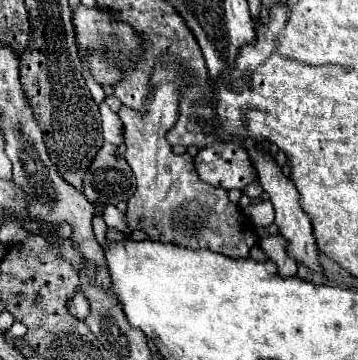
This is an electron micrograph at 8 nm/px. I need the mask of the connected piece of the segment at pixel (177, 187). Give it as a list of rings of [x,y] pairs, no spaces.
[[[166,54],[150,78],[150,102],[148,112],[140,118],[138,112],[122,106],[120,120],[124,124],[126,162],[136,176],[136,192],[128,200],[126,220],[132,230],[144,230],[152,240],[172,242],[184,248],[208,248],[226,256],[248,256],[256,244],[256,228],[246,222],[236,204],[228,200],[228,192],[214,188],[198,180],[194,164],[188,154],[172,154],[166,142],[166,132],[178,118],[178,88],[182,84],[182,70],[174,66],[174,60]]]

